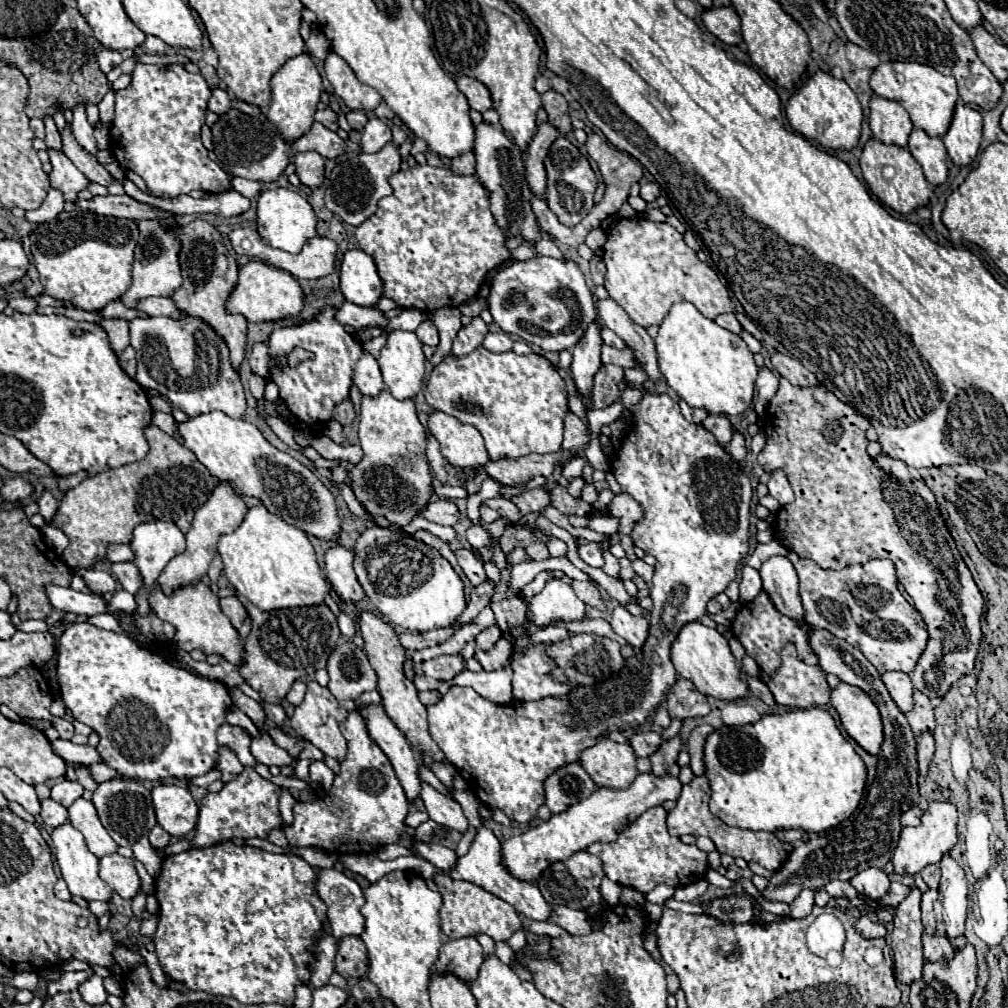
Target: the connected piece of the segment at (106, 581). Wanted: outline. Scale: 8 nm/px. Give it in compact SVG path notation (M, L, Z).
M77 567L75 573L77 573L79 577L83 577L85 583L91 587L91 591L95 591L95 593L99 593L99 595L109 593L109 591L111 591L111 593L115 591L115 581L113 581L113 577L111 577L109 573L105 573L105 571L97 571L95 567L89 567L89 569Z

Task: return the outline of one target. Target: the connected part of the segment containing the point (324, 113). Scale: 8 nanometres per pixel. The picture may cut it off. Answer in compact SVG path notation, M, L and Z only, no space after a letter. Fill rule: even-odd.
M329 107L317 111L317 113L315 113L315 121L323 123L323 125L325 125L327 129L331 129L331 131L337 131L337 129L339 129L339 125L337 125L337 113L331 111Z

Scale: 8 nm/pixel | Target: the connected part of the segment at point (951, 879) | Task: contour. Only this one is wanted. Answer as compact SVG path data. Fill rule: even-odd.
M943 855L941 863L941 885L939 895L943 903L943 921L949 939L963 935L967 917L967 877L963 867L951 857Z

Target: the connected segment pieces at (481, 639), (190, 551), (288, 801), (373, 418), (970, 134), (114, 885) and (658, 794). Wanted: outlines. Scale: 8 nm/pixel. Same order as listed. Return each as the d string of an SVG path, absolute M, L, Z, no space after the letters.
M493 625L493 627L485 629L485 631L481 631L481 633L475 637L475 641L477 641L477 647L479 647L479 649L489 651L489 649L493 649L493 645L499 641L499 637L501 637L501 629L499 629L497 625Z
M219 483L215 487L209 501L201 509L195 511L195 519L193 519L191 529L187 533L187 549L185 549L185 553L173 557L169 561L169 565L163 569L163 573L161 573L159 581L157 581L167 595L173 589L181 587L181 585L189 585L189 583L199 581L207 573L207 567L209 567L211 559L215 557L215 551L217 551L215 545L217 545L219 537L223 533L233 533L233 529L237 529L237 525L241 525L241 521L245 519L247 509L249 507L245 505L243 497L235 491L235 487L231 483Z
M283 789L281 797L279 797L279 809L281 809L281 817L283 817L283 825L291 825L293 823L293 805L295 805L295 799Z
M387 389L381 391L377 397L363 397L361 399L361 423L359 423L359 439L365 451L363 461L355 465L351 471L353 479L353 493L363 503L363 507L371 515L383 515L393 523L405 525L409 523L417 511L421 511L431 499L431 465L425 457L425 427L421 425L413 399L395 399Z
M957 103L951 127L941 137L955 165L969 165L975 161L981 145L981 129L983 129L981 113L965 103Z
M111 853L99 859L99 877L123 899L133 899L141 885L135 861L121 857L119 853Z
M641 773L631 787L627 789L609 789L599 787L595 793L591 793L585 801L579 801L577 805L571 805L567 811L553 815L549 821L539 823L537 827L511 837L503 843L503 865L509 869L509 873L523 881L535 881L543 869L547 869L555 861L565 861L573 853L587 849L591 843L609 843L617 839L617 833L629 825L629 821L635 821L641 813L655 805L663 805L667 799L677 799L681 793L681 781L673 775L665 777L653 777L653 773Z

